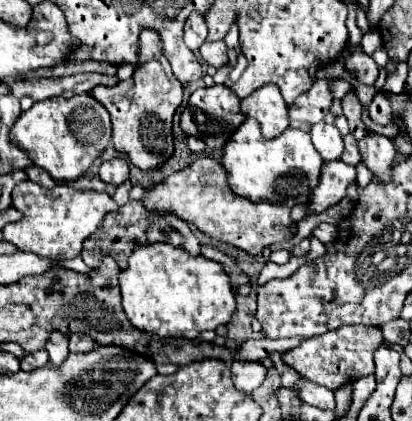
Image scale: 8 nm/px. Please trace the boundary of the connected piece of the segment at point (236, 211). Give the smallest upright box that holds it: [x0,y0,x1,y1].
[143,157,295,257]

